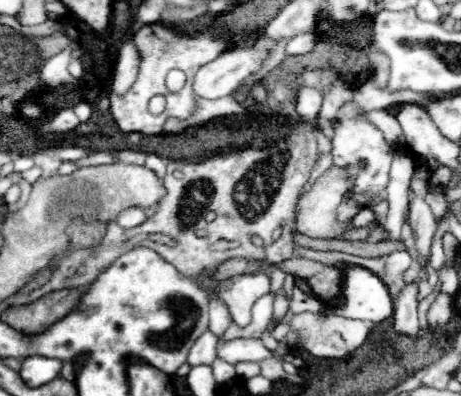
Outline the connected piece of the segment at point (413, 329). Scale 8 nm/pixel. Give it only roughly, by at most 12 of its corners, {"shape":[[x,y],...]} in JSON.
{"shape":[[417,280],[393,302],[393,334],[419,338]]}

